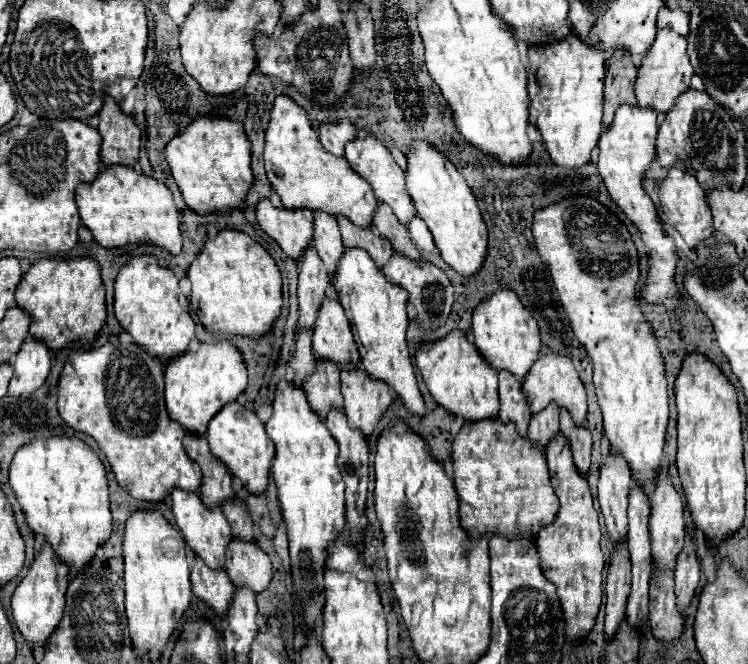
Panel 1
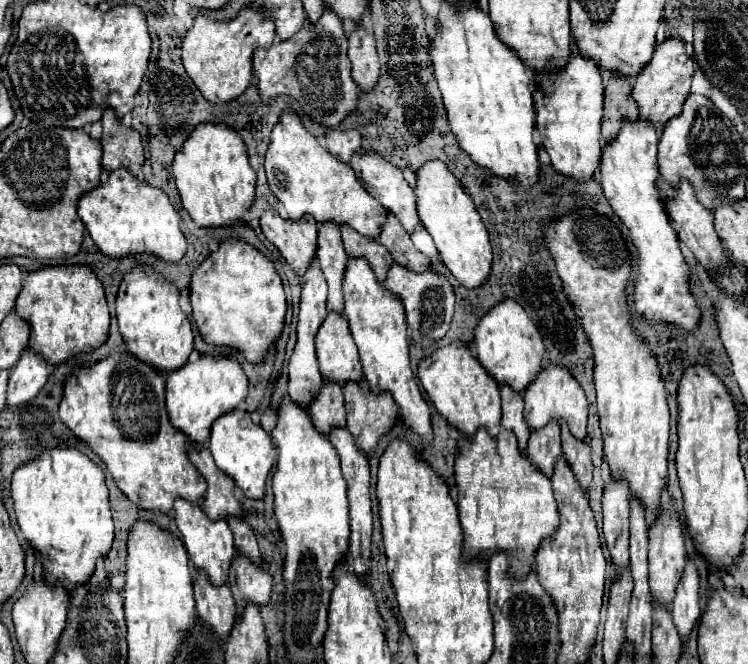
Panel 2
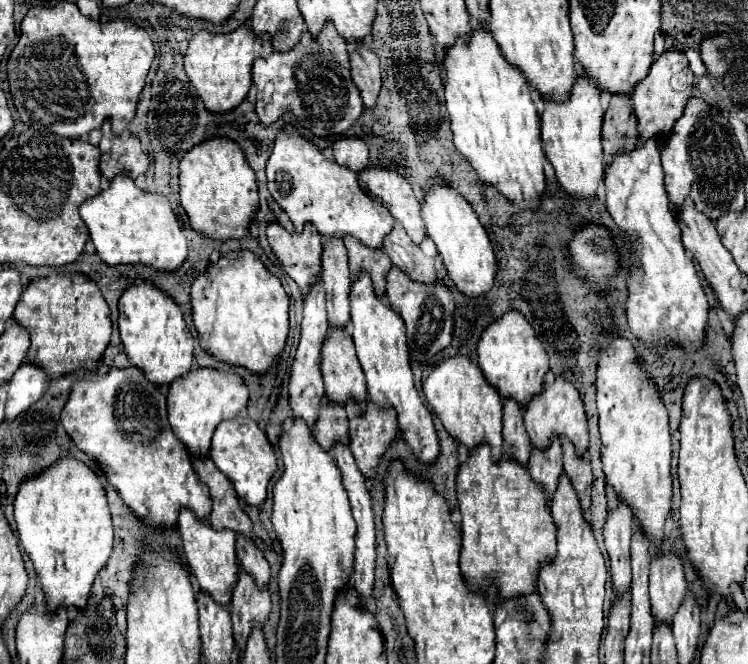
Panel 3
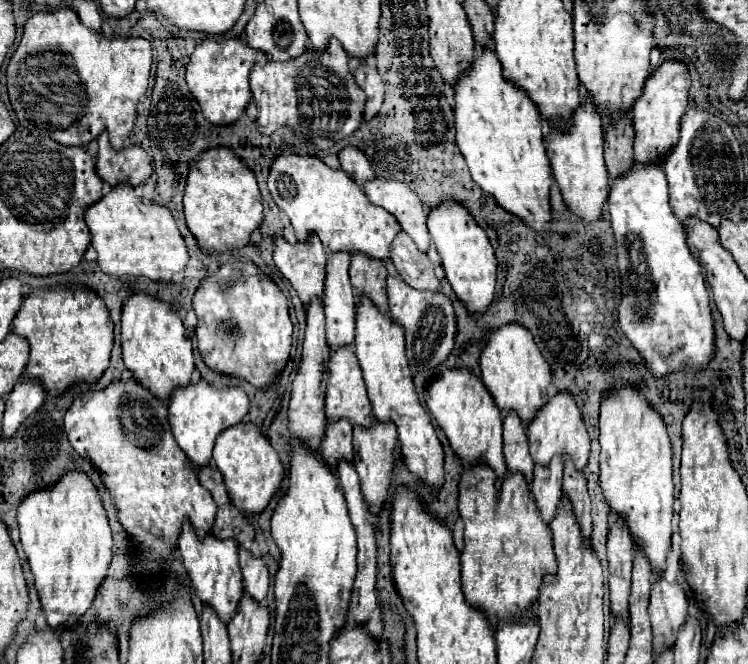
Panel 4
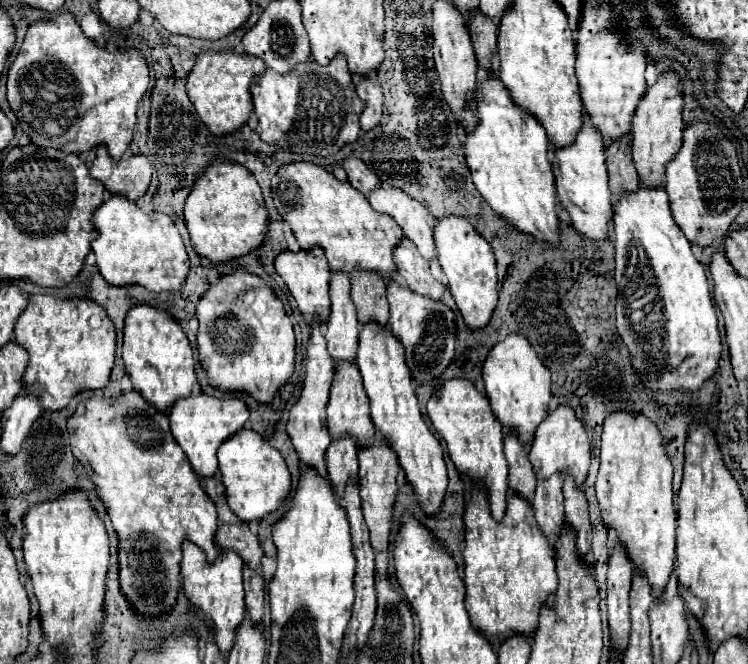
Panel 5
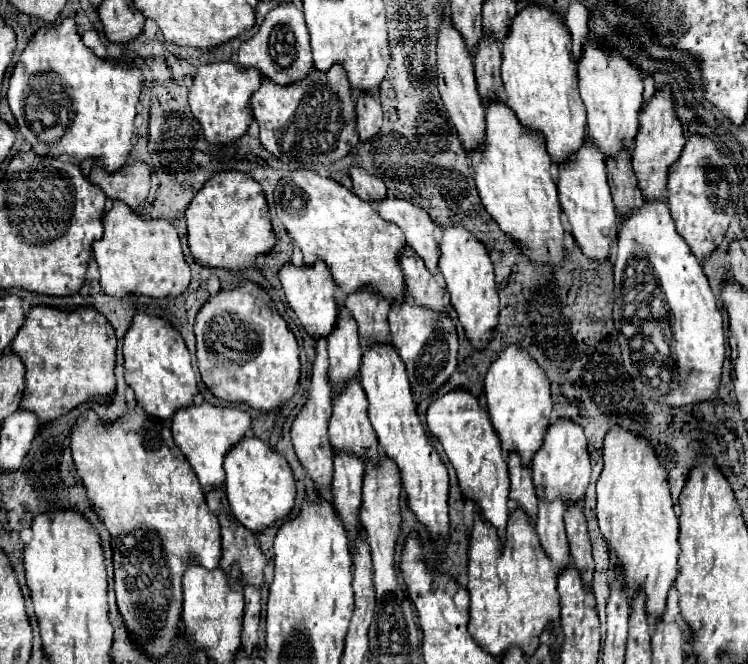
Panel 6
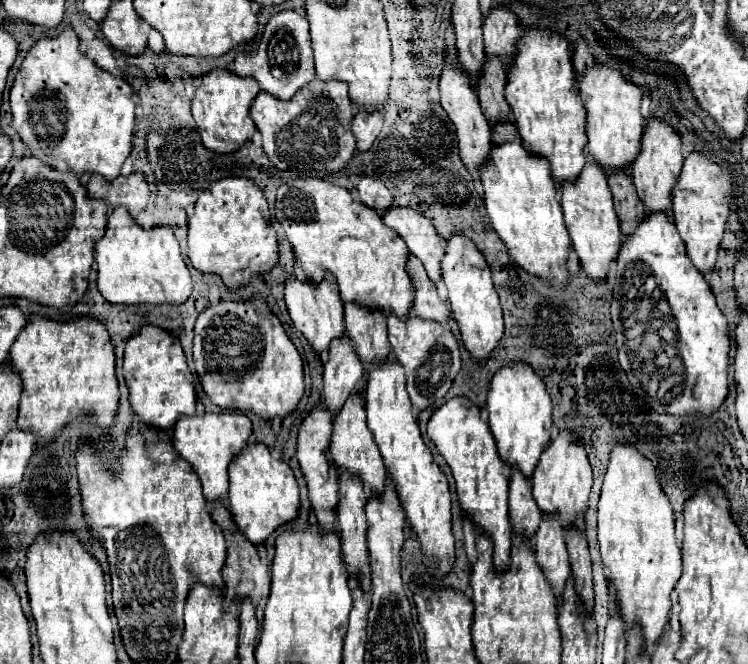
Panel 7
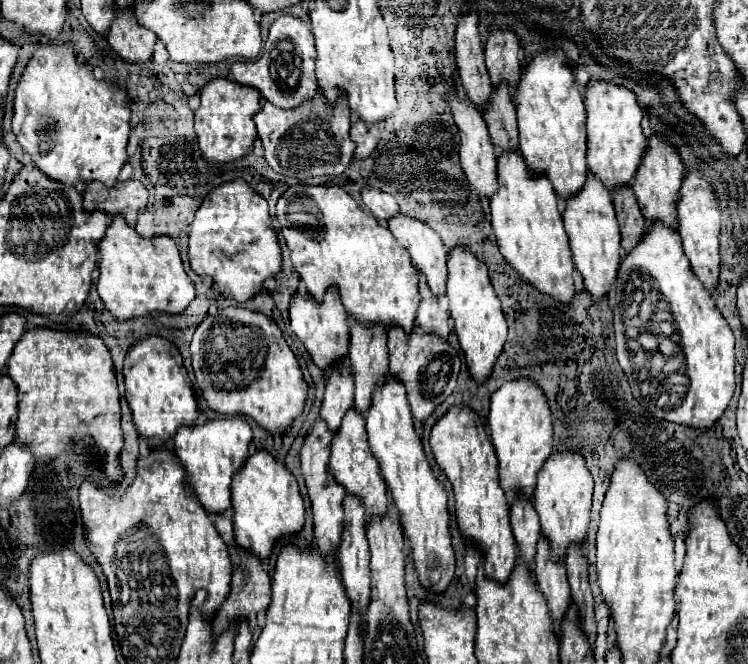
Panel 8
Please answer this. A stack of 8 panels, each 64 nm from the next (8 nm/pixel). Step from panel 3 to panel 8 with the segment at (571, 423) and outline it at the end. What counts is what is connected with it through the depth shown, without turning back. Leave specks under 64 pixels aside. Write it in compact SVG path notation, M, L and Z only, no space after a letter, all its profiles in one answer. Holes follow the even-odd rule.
M556 450L540 468L534 490L534 506L540 516L542 532L548 536L548 540L552 540L552 554L556 558L564 558L568 544L584 542L590 522L592 486L592 474L586 468L586 462L580 452Z

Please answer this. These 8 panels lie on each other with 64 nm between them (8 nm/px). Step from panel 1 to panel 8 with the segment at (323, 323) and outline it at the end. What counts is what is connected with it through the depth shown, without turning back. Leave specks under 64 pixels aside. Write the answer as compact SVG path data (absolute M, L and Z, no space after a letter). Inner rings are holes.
M350 408L344 414L344 420L332 440L332 454L330 454L330 468L338 484L342 484L348 492L360 496L366 506L366 520L374 514L384 516L386 506L388 506L388 486L384 484L384 478L380 476L380 464L376 464L376 458L372 456L368 448L368 436L366 436L366 426L364 426L364 416L356 410Z

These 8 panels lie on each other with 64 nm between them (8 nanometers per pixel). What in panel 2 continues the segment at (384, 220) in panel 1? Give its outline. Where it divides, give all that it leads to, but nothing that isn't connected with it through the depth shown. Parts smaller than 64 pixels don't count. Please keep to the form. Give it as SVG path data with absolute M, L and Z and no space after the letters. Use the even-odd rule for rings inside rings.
M386 212L386 224L384 224L378 240L390 250L394 262L404 264L406 268L410 268L414 272L424 272L430 268L430 260L426 260L426 256L412 246L410 234L404 232L402 224L390 212Z

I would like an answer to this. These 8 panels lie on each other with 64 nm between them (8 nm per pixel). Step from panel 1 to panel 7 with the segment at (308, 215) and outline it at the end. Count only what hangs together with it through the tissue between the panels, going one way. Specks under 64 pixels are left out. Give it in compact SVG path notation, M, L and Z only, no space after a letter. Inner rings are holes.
M288 276L284 280L284 300L294 326L306 336L306 340L316 350L316 354L322 354L324 350L328 350L330 340L342 336L344 306L338 296L336 280L332 280L332 276L324 276L324 282L320 284L308 284L308 280L298 280L296 276Z

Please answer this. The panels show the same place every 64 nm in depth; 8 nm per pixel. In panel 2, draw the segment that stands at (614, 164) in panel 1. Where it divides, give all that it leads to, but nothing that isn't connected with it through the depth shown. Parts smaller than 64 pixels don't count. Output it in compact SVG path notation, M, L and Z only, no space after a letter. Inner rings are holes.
M622 120L620 132L608 140L602 148L602 160L600 160L600 182L604 188L604 196L610 202L612 210L622 218L622 222L630 230L630 238L638 250L638 272L636 272L636 292L634 292L634 306L632 314L642 314L646 320L660 320L670 322L676 326L682 326L684 330L694 330L700 320L700 306L694 302L694 298L688 292L688 264L684 262L684 256L678 246L678 234L672 228L668 214L664 210L664 204L658 198L656 192L656 176L658 176L658 164L656 164L656 144L658 134L656 126L650 120Z

